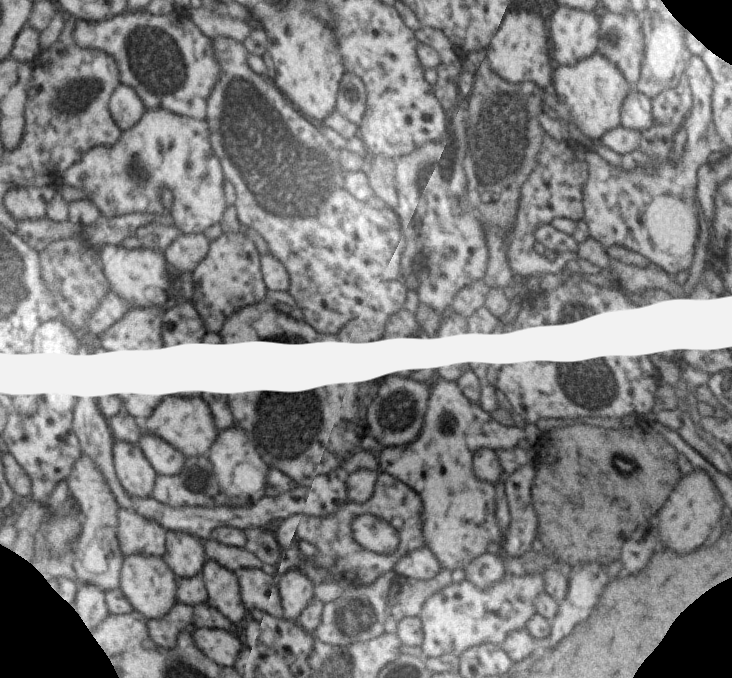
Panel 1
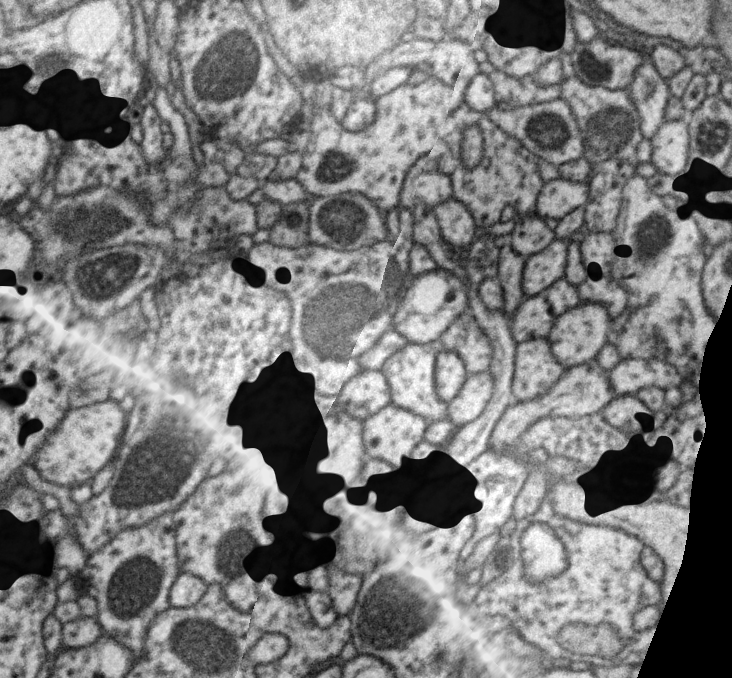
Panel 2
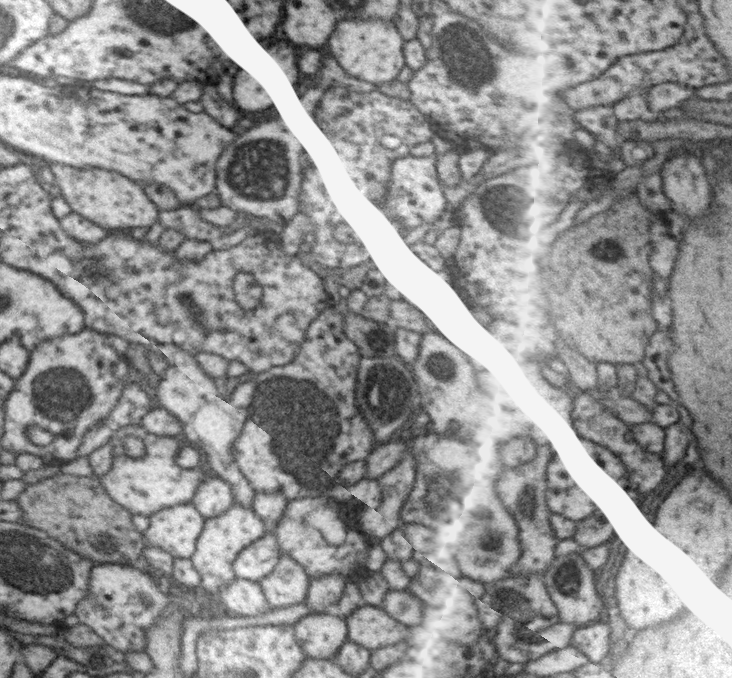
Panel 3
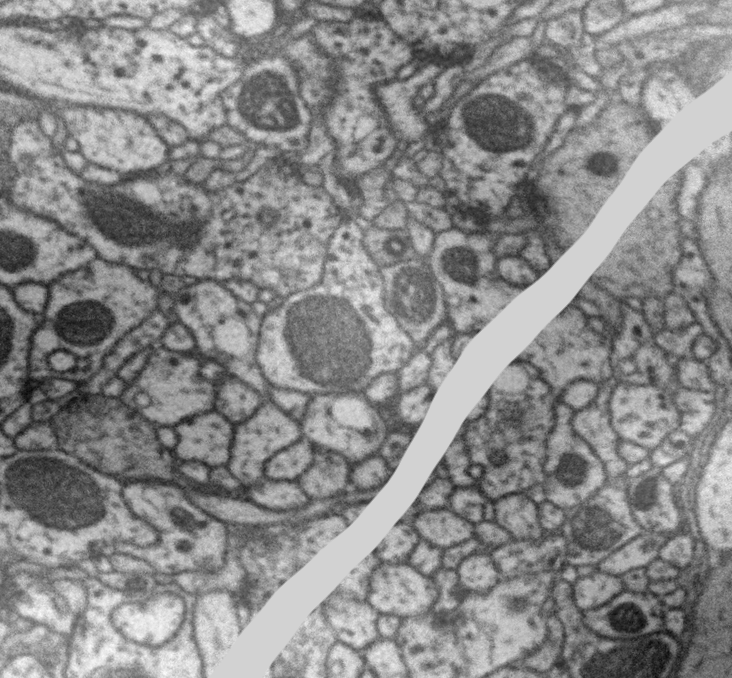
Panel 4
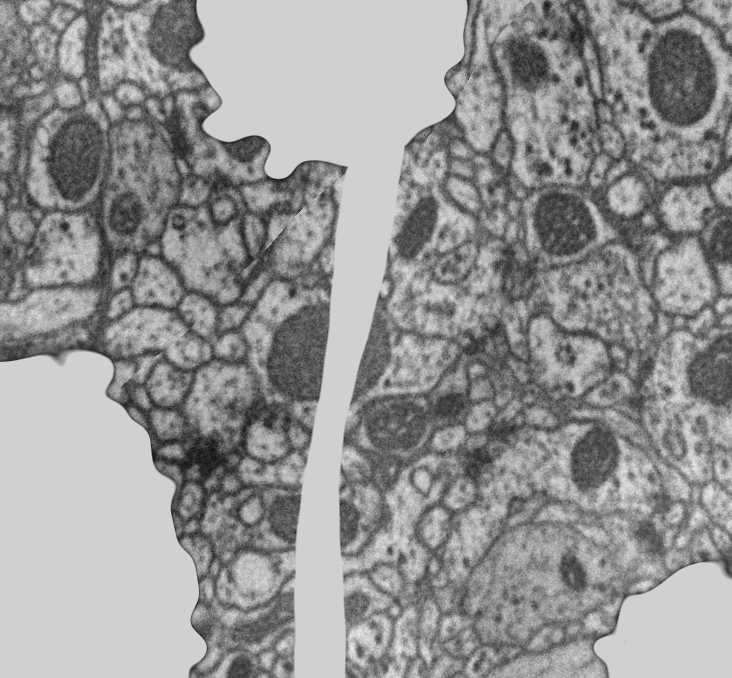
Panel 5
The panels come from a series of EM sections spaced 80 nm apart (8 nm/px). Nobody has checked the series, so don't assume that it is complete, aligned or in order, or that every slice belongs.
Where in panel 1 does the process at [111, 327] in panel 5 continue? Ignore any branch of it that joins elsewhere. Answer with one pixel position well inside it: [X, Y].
[188, 426]

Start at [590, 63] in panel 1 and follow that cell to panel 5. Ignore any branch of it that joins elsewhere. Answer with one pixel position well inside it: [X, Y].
[684, 280]

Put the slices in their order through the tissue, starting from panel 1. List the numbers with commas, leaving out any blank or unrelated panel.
1, 2, 4, 3, 5

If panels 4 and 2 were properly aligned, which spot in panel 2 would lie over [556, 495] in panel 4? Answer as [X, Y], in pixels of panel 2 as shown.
[563, 153]

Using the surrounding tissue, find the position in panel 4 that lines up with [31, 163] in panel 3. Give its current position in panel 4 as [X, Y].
[41, 114]

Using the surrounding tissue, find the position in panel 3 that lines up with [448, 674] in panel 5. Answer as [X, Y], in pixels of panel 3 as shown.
[654, 404]

